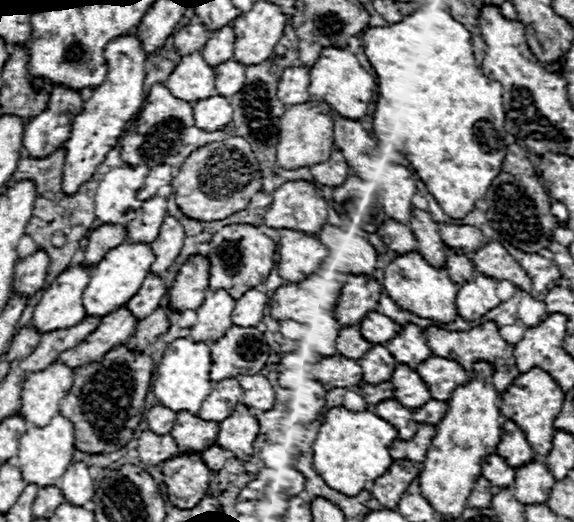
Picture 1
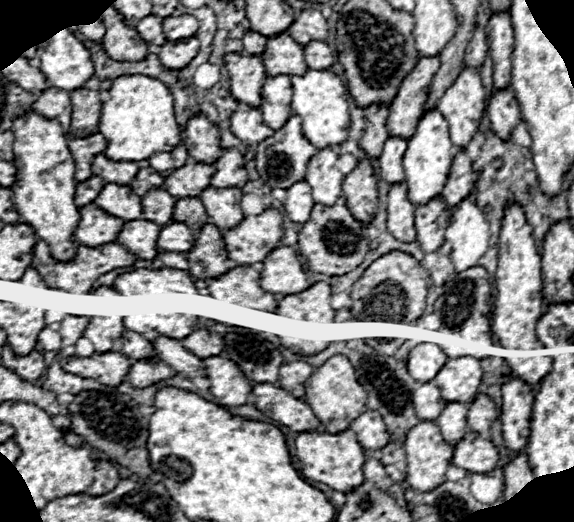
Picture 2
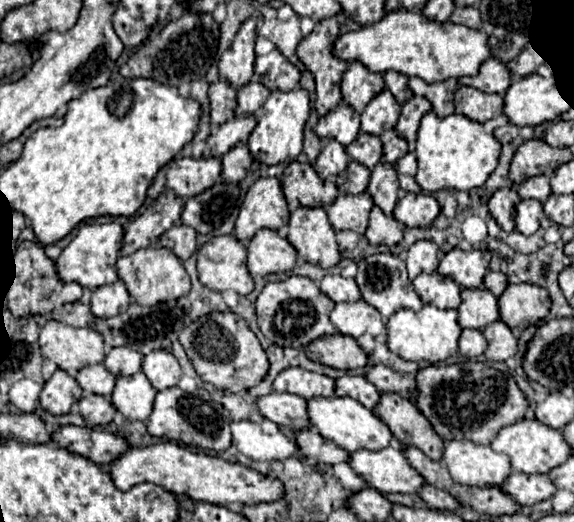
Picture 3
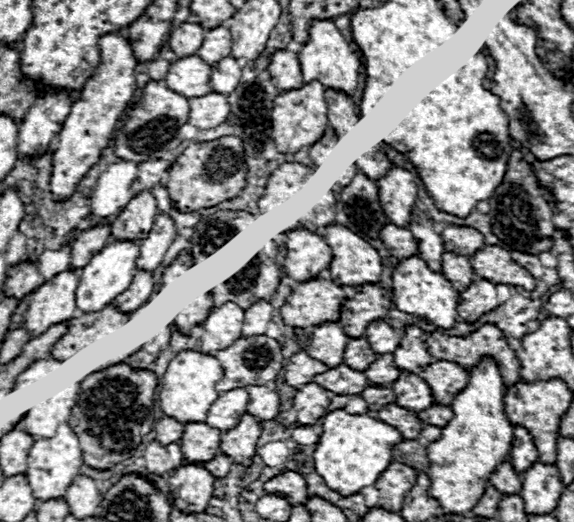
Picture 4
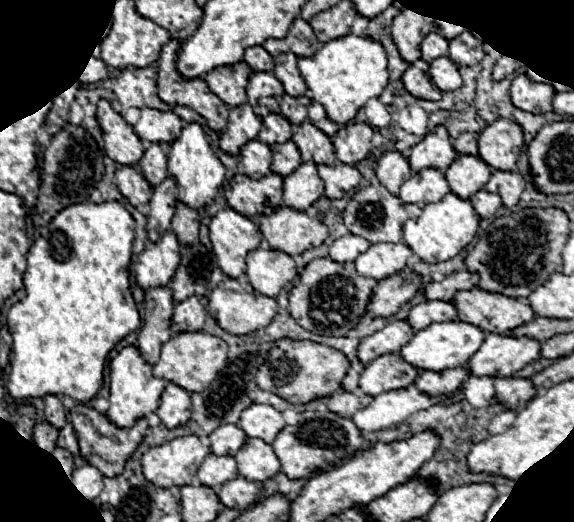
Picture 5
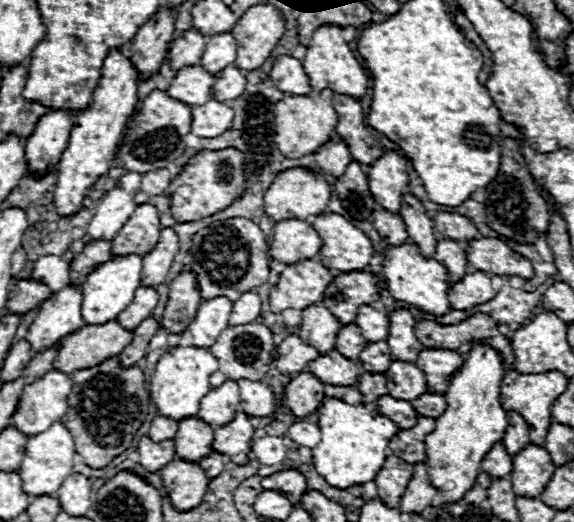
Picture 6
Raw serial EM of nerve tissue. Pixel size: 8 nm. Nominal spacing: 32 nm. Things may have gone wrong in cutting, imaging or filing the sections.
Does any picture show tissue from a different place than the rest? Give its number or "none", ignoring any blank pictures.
none

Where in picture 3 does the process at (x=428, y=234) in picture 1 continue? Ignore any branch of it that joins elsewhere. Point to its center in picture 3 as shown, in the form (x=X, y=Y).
(x=233, y=130)

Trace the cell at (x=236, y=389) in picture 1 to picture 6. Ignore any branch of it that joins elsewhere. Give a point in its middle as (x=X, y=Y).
(x=221, y=405)

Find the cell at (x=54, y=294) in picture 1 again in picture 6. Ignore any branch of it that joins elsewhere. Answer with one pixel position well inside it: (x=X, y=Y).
(x=62, y=315)

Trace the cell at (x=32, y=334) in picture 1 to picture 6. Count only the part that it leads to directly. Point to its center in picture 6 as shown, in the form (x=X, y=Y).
(x=17, y=360)

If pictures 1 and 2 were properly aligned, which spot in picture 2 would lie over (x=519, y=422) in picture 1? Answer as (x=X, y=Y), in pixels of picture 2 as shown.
(x=5, y=223)

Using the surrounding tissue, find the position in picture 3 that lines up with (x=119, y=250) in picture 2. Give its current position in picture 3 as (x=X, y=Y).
(x=335, y=99)

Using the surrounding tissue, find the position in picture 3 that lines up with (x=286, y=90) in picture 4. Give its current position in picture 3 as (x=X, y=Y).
(x=128, y=295)

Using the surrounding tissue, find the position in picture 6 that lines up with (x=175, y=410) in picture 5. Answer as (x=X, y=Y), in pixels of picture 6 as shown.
(x=288, y=74)

